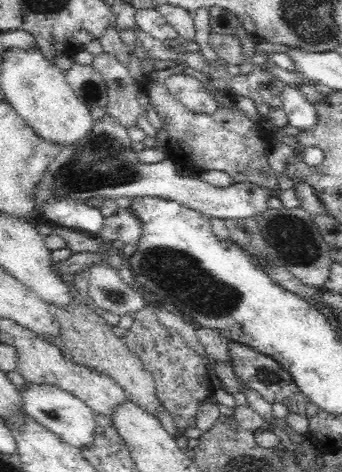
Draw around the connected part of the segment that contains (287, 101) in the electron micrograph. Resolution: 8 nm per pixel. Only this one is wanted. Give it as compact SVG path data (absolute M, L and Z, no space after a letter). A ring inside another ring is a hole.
M284 83L280 96L281 109L286 113L290 126L301 131L317 125L318 115L314 105L298 89Z

